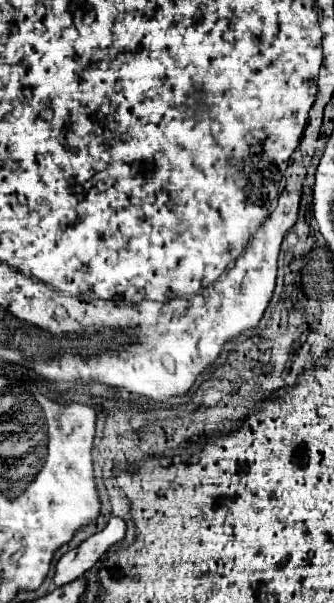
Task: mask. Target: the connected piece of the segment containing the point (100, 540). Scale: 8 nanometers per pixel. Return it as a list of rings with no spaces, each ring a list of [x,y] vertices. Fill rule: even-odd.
[[[111,517],[107,527],[93,537],[89,537],[85,543],[81,543],[77,549],[65,553],[57,567],[55,567],[55,587],[61,587],[65,583],[71,583],[79,577],[83,577],[85,571],[89,571],[99,557],[117,541],[125,537],[125,521],[119,517]]]

